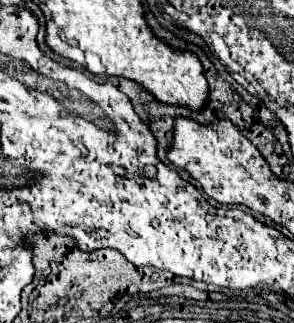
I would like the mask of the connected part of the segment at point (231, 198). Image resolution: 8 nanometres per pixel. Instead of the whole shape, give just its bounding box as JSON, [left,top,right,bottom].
[168,113,276,215]

